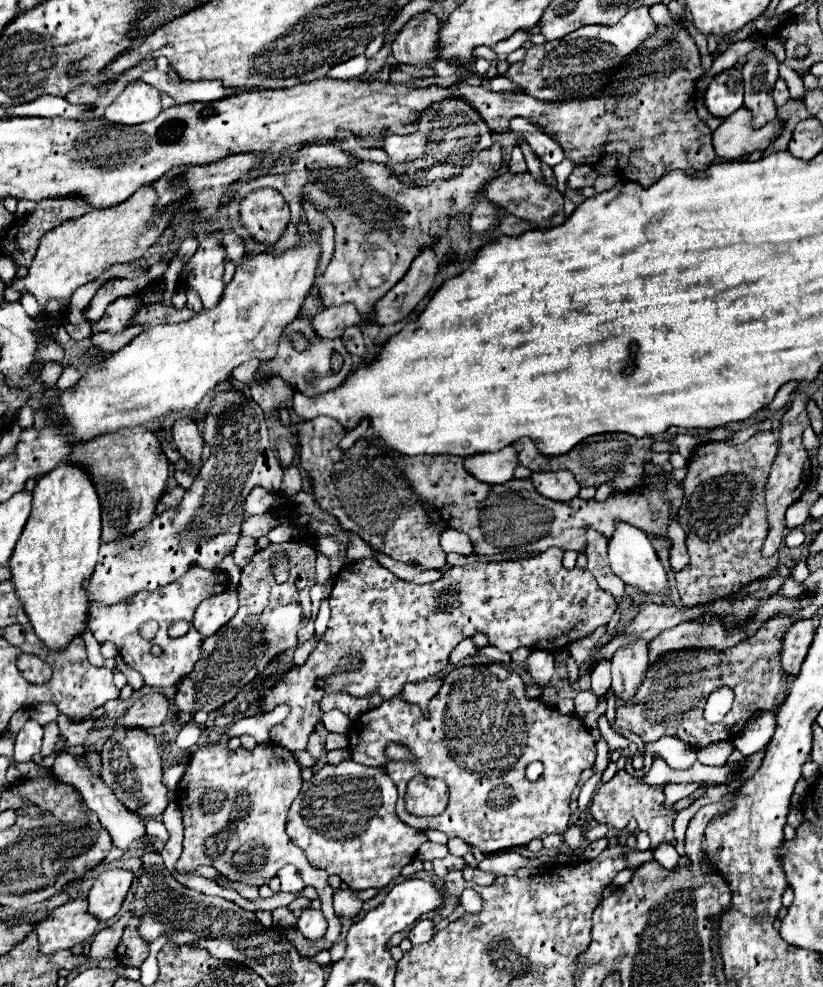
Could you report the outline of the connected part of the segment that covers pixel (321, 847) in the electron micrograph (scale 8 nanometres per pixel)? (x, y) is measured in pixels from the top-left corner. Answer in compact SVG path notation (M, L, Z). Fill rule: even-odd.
M342 761L338 765L324 765L320 771L314 773L310 781L302 785L300 795L292 803L288 811L288 837L294 845L298 845L312 867L324 869L330 875L340 875L340 879L354 891L364 891L370 887L382 889L392 879L400 877L404 865L408 865L418 847L426 841L424 833L408 827L398 819L394 813L396 807L396 785L384 771L384 767L364 767L360 763Z

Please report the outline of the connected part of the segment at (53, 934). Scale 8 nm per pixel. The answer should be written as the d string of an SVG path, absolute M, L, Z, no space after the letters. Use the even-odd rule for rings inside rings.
M74 899L60 905L36 927L40 951L44 955L54 955L54 951L72 949L78 943L86 943L92 935L96 935L98 923L100 921L88 913L86 899Z

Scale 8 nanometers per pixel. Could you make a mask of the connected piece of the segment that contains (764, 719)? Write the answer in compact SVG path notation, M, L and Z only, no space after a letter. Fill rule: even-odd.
M762 711L734 739L734 745L748 757L756 751L762 751L768 745L768 741L774 735L774 729L776 729L776 715L772 711Z

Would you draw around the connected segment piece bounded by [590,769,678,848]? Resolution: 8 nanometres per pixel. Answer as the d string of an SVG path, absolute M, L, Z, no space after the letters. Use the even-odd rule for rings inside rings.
M624 769L616 773L608 783L602 783L598 793L592 799L590 813L598 823L608 825L610 829L626 829L628 823L634 819L638 823L638 829L647 831L650 837L650 848L656 848L660 843L674 845L674 829L672 823L676 819L676 813L672 807L664 807L664 787L662 785L646 785L642 779L628 775ZM653 827L653 828L652 828Z

